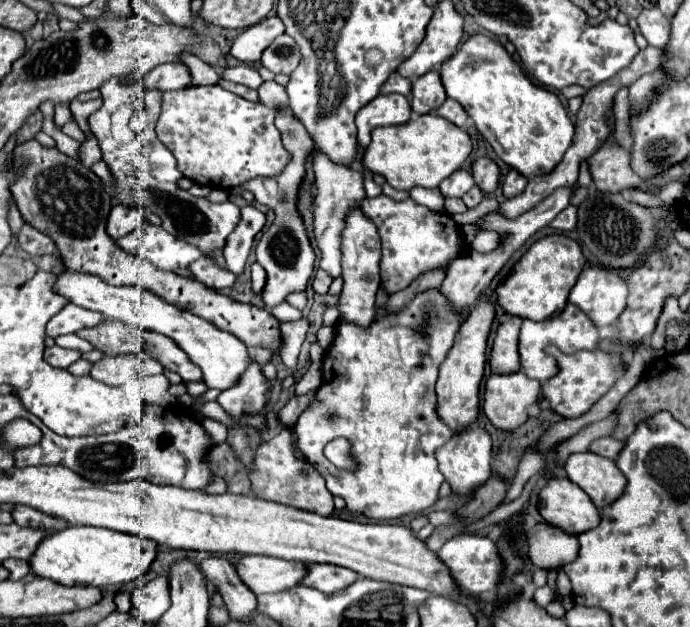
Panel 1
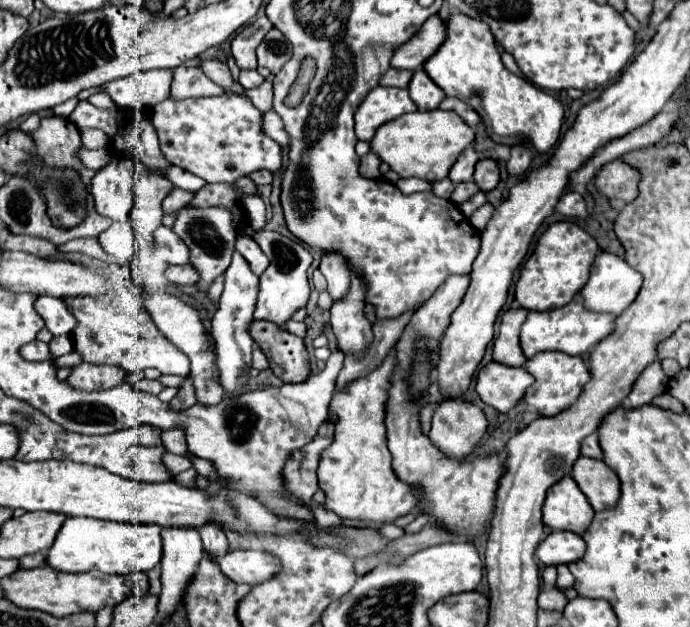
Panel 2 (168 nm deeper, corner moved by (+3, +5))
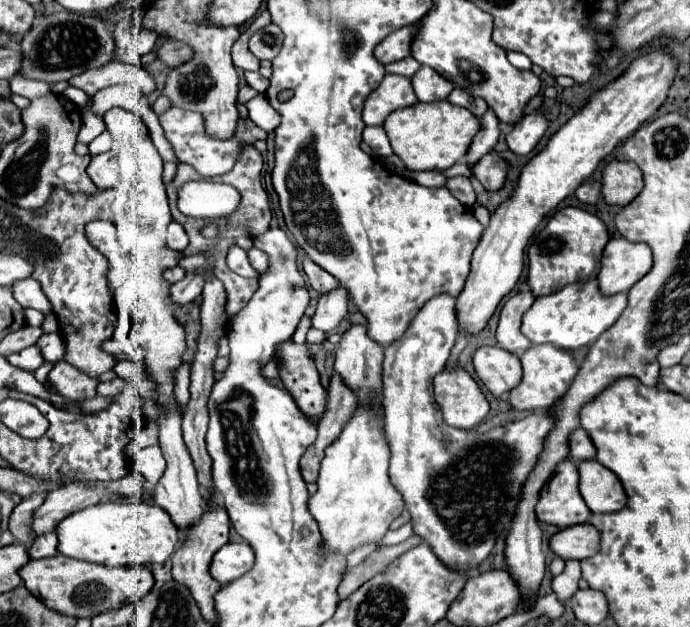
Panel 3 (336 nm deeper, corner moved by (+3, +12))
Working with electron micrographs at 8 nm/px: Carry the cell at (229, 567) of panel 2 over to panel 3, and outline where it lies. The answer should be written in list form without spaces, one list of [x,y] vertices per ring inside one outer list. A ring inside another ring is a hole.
[[[228,542],[214,554],[210,574],[220,584],[230,584],[232,580],[238,580],[244,572],[248,572],[252,564],[254,564],[254,552],[250,544]]]

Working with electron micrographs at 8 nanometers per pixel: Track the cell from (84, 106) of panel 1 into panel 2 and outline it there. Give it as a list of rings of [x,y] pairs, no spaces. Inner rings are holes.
[[[86,128],[80,134],[83,147],[89,150],[106,147],[109,143],[107,135],[99,129]]]

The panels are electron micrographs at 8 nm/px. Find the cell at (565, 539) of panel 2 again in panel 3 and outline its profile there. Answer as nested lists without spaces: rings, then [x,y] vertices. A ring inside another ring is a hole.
[[[576,524],[558,530],[550,538],[550,550],[562,560],[590,558],[600,548],[600,534],[590,524]]]

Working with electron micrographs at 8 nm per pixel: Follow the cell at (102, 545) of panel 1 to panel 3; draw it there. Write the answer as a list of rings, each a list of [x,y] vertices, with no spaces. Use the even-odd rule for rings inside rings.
[[[138,500],[100,502],[78,510],[58,524],[56,534],[60,554],[104,566],[164,562],[172,556],[178,544],[178,528],[172,524],[168,512],[156,504],[144,504]]]

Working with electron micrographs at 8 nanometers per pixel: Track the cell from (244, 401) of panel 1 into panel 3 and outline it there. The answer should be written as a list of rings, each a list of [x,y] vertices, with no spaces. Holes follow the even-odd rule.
[[[236,244],[229,249],[226,256],[226,264],[228,264],[228,268],[230,268],[232,272],[236,272],[236,274],[240,274],[240,276],[244,276],[244,278],[258,278],[258,276],[260,276],[260,274],[252,268],[252,264],[248,262],[246,251]]]

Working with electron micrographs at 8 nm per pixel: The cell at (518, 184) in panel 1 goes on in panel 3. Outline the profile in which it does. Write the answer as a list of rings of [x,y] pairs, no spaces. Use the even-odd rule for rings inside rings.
[[[536,112],[524,116],[522,122],[516,124],[510,134],[506,134],[510,152],[514,152],[518,156],[530,154],[534,150],[534,146],[538,144],[538,140],[544,136],[546,128],[548,128],[548,120],[544,120],[544,116],[540,116]]]

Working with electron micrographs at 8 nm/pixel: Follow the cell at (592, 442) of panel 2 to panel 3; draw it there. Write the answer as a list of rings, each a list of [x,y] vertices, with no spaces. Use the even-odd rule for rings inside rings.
[[[578,428],[570,436],[570,456],[578,460],[590,460],[596,456],[596,446],[592,446],[590,436],[584,432],[584,428]]]

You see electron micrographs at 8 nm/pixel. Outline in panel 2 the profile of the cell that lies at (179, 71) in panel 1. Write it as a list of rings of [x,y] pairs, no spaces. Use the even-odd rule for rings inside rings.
[[[152,69],[108,81],[102,89],[120,107],[154,107],[166,99],[170,93],[170,83],[170,69]]]

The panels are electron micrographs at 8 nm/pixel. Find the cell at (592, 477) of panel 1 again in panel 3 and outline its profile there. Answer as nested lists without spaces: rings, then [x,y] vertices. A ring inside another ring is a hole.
[[[582,460],[578,464],[580,492],[594,514],[616,512],[626,504],[626,492],[618,476],[604,468],[598,460]]]

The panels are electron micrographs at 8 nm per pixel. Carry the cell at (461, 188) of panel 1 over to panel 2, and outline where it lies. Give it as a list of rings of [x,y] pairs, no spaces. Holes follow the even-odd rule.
[[[474,145],[466,147],[466,151],[458,157],[458,161],[452,165],[450,169],[450,179],[452,183],[462,183],[462,181],[470,181],[472,173],[474,173],[474,165],[478,163],[478,153],[474,151]]]

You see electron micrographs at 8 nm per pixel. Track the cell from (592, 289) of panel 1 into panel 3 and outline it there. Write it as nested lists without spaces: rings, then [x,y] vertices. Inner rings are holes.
[[[610,238],[602,254],[598,288],[604,296],[628,292],[652,268],[652,252],[642,242]]]

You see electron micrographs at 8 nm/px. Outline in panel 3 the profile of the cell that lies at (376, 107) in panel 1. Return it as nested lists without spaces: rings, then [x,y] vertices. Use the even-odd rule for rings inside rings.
[[[386,74],[382,84],[368,96],[364,102],[362,120],[366,126],[380,126],[386,116],[398,108],[406,108],[416,104],[418,98],[408,78]]]

